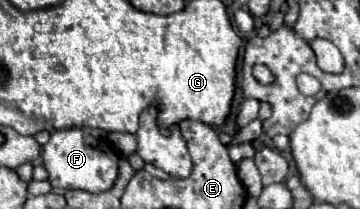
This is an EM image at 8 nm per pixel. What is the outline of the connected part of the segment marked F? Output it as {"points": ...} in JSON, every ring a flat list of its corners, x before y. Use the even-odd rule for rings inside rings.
{"points":[[62,129,54,131,50,141,42,147,42,161,48,171,48,181,52,187,64,189,82,189,88,193,102,193,114,187,114,179,118,177,118,153,104,153,98,139,90,137,82,129]]}

